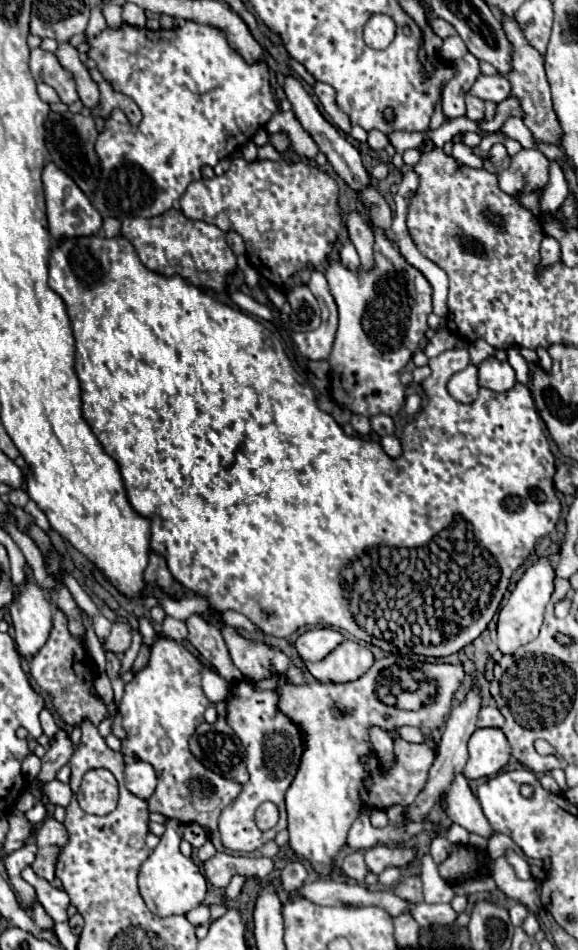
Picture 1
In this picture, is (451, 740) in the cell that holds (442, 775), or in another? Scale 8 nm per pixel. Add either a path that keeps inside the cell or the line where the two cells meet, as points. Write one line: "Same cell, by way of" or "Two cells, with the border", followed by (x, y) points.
Same cell, by way of (449, 758)

